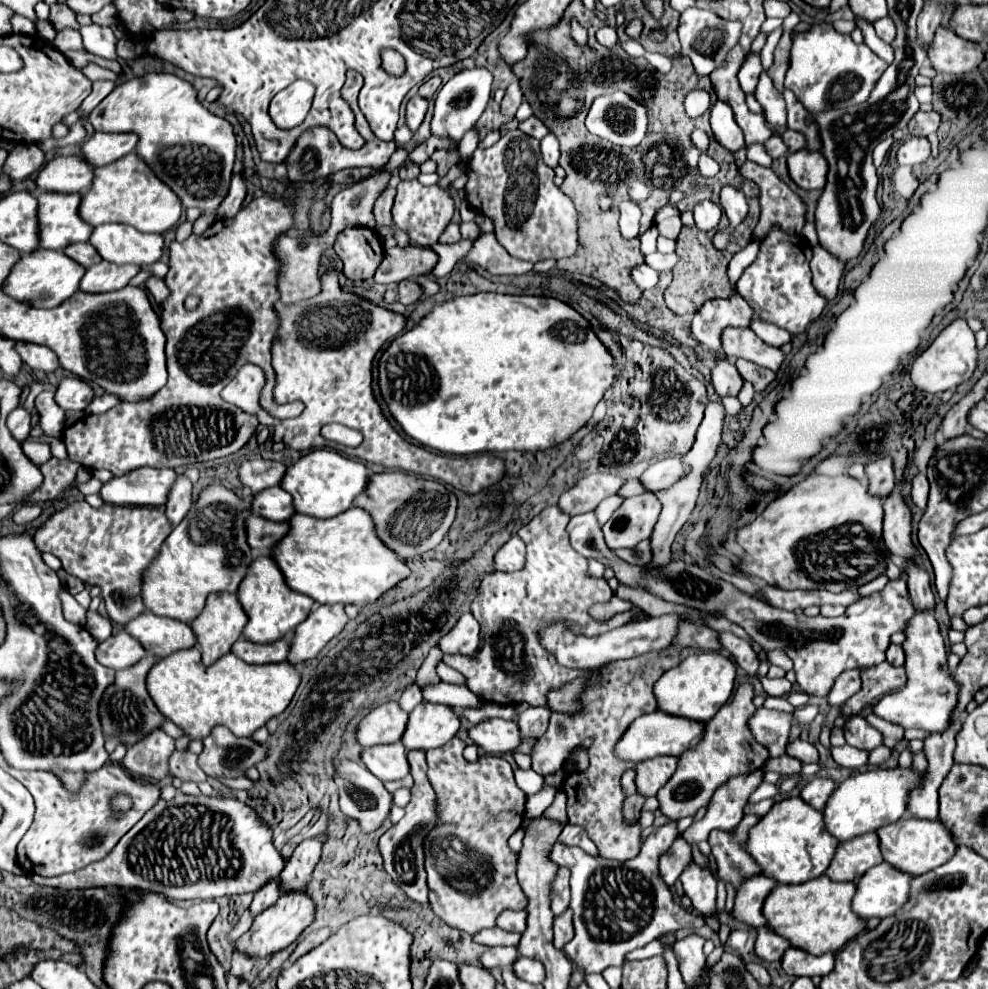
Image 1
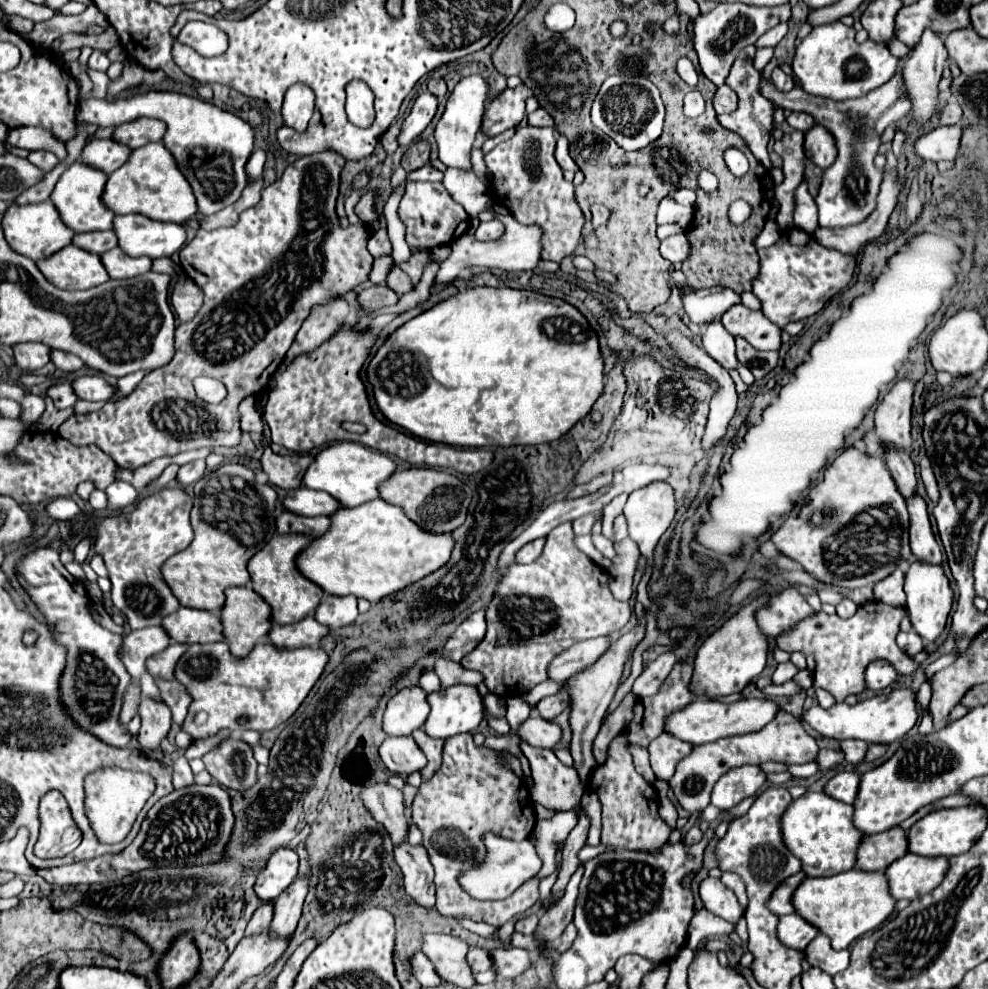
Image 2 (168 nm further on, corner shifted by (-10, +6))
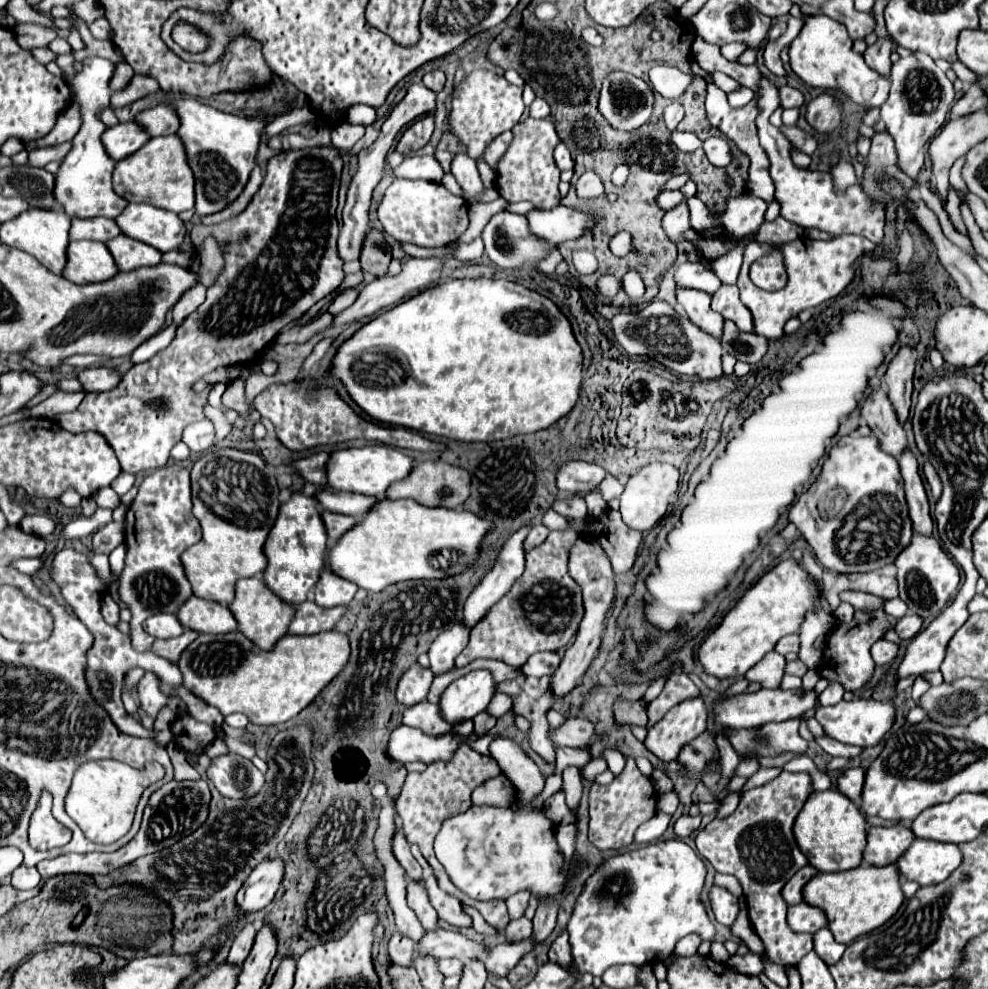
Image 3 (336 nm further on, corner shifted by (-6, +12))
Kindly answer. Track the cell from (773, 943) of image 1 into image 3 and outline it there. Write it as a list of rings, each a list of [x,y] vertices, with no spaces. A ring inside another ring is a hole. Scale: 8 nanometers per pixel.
[[[797,903],[789,907],[787,923],[797,933],[815,933],[827,925],[827,917],[819,907],[813,907],[809,903]]]

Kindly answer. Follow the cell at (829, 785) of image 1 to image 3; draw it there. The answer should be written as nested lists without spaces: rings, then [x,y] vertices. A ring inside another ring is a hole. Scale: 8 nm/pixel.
[[[849,767],[845,769],[839,779],[837,779],[837,787],[843,795],[847,795],[853,803],[861,803],[861,789],[865,783],[865,769],[861,767]]]

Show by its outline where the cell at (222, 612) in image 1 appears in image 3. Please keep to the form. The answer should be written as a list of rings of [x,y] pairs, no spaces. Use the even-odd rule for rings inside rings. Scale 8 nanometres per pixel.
[[[249,577],[249,579],[241,579],[237,583],[235,589],[235,601],[231,603],[231,611],[235,611],[235,619],[239,623],[239,629],[259,647],[263,647],[263,651],[271,651],[275,647],[275,643],[287,635],[289,623],[295,619],[295,605],[285,603],[283,599],[279,599],[269,587],[265,587],[265,583],[259,577]]]

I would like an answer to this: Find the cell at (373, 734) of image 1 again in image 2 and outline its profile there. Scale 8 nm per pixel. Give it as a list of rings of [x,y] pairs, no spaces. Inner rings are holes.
[[[421,687],[401,689],[387,703],[383,715],[383,731],[387,735],[411,735],[415,729],[423,727],[427,713],[429,705]]]

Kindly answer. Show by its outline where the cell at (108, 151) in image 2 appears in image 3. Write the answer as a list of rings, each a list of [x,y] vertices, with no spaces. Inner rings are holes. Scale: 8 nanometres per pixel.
[[[135,121],[117,123],[115,127],[109,127],[103,133],[103,145],[109,151],[111,159],[115,159],[115,161],[129,157],[131,153],[141,149],[149,139],[151,139],[151,135]]]

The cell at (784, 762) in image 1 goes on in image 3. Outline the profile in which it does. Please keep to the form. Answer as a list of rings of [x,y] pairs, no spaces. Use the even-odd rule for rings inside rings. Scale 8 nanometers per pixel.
[[[751,759],[751,761],[741,761],[741,763],[737,765],[735,777],[751,777],[757,769],[759,769],[759,763],[757,763],[755,759]]]

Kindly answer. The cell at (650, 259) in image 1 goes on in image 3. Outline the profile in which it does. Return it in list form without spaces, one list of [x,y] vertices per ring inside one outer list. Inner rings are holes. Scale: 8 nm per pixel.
[[[685,199],[677,207],[673,207],[673,209],[669,209],[665,213],[665,217],[663,217],[663,229],[667,231],[667,235],[669,235],[669,239],[673,243],[677,243],[677,245],[683,243],[681,233],[687,231],[687,229],[691,229],[689,209],[687,209],[687,201]]]

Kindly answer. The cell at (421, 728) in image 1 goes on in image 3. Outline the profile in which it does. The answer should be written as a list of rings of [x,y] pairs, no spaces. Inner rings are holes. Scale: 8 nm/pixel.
[[[477,669],[471,671],[457,681],[453,681],[445,693],[441,695],[439,707],[443,711],[443,717],[447,719],[449,725],[463,721],[463,719],[473,719],[477,713],[485,711],[489,701],[495,695],[495,679],[491,671],[487,669]]]

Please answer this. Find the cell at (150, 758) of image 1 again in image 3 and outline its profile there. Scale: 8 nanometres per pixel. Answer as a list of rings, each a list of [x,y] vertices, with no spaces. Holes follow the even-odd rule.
[[[145,673],[139,681],[139,699],[143,709],[155,717],[163,705],[167,705],[165,693],[159,689],[159,679],[155,673]]]

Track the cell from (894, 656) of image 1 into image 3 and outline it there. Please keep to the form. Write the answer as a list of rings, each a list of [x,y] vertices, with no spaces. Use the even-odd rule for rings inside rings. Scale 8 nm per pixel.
[[[907,613],[905,617],[901,617],[895,625],[895,631],[901,639],[913,639],[919,631],[921,631],[921,623],[923,619],[919,615],[913,615],[913,613]]]

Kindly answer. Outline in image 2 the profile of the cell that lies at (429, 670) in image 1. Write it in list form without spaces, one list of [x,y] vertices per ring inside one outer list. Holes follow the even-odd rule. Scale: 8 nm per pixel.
[[[439,657],[439,659],[435,661],[435,669],[433,669],[433,671],[439,675],[443,687],[451,687],[451,685],[457,685],[457,683],[469,683],[469,685],[479,685],[479,683],[483,683],[481,673],[469,671],[469,669],[461,667],[459,663],[449,661],[449,659],[445,659],[445,657]]]

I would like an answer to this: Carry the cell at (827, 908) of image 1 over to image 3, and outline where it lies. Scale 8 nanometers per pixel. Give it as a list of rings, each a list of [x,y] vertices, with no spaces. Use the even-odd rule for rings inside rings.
[[[859,865],[841,873],[817,873],[803,889],[803,899],[821,907],[827,913],[829,929],[839,943],[851,943],[857,937],[885,925],[903,905],[905,895],[899,883],[899,869],[895,865],[873,867]]]

